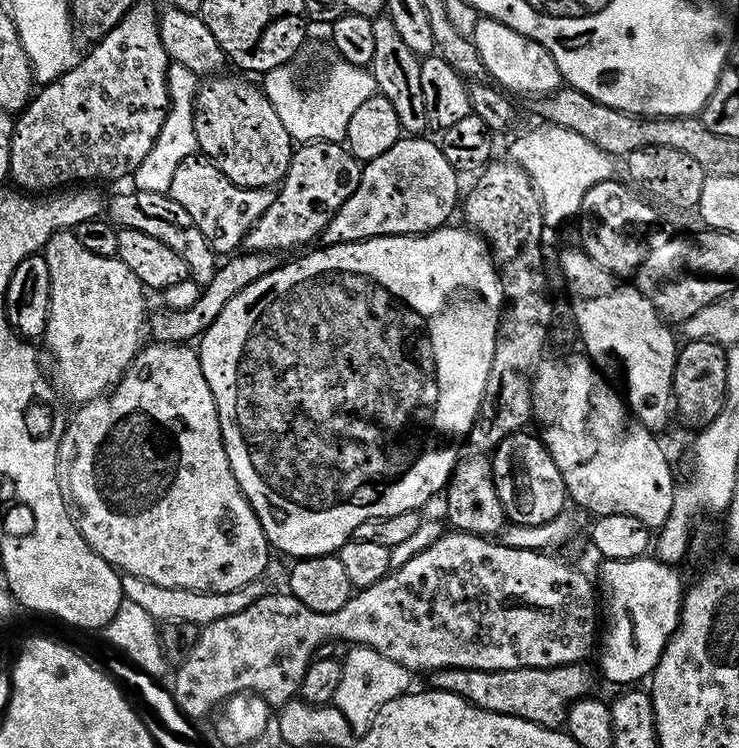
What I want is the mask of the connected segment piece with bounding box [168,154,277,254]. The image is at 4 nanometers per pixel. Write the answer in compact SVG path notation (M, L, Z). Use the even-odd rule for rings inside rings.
M199 154L186 158L178 166L168 194L186 212L191 219L189 221L203 235L209 247L211 244L216 252L230 250L232 254L241 249L239 247L249 237L254 224L277 198L277 191L273 187L243 189L240 192L207 158ZM239 202L248 209L238 211Z

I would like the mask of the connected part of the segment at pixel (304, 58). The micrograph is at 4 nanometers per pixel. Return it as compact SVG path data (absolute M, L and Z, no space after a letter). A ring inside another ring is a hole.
M306 42L298 56L290 63L265 73L262 91L268 101L282 116L282 124L287 133L300 144L305 143L345 143L348 137L350 118L354 118L363 104L371 96L377 95L378 81L367 67L359 68L350 65L333 47L324 44L314 45ZM303 77L322 78L320 84L326 84L324 90L318 92L318 114L298 114L306 112L312 104L312 94L308 96L301 88Z

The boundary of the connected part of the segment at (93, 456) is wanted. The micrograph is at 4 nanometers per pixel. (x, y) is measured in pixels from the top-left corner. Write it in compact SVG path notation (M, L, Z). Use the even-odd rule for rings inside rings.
M157 343L145 347L110 394L83 405L79 411L76 421L68 428L68 440L72 443L72 465L68 468L66 492L70 497L70 508L77 526L80 527L82 538L86 538L89 546L111 568L129 576L146 578L158 586L181 588L191 592L237 592L255 585L255 580L268 568L268 535L264 533L258 514L252 509L252 504L246 498L230 466L214 394L210 390L210 382L206 382L206 374L202 374L200 353L195 347Z

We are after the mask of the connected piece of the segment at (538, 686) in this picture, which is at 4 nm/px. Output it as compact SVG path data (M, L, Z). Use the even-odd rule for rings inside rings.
M572 665L560 668L520 668L518 671L506 672L471 672L466 670L449 669L441 673L441 689L445 692L454 692L459 696L466 697L472 704L478 705L488 712L502 713L503 716L520 717L526 721L533 721L545 728L557 729L567 719L567 707L560 705L560 700L565 704L572 704L577 700L589 697L592 691L592 678L587 667Z

